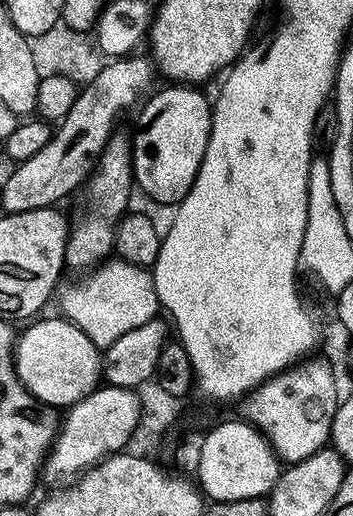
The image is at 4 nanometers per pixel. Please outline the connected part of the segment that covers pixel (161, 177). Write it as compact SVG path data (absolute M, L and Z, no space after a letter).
M187 84L168 87L168 90L156 89L142 103L143 111L135 122L131 163L135 169L135 186L143 189L153 201L174 207L183 201L197 180L211 135L213 106L209 98L207 102L206 96L199 91L202 89Z

